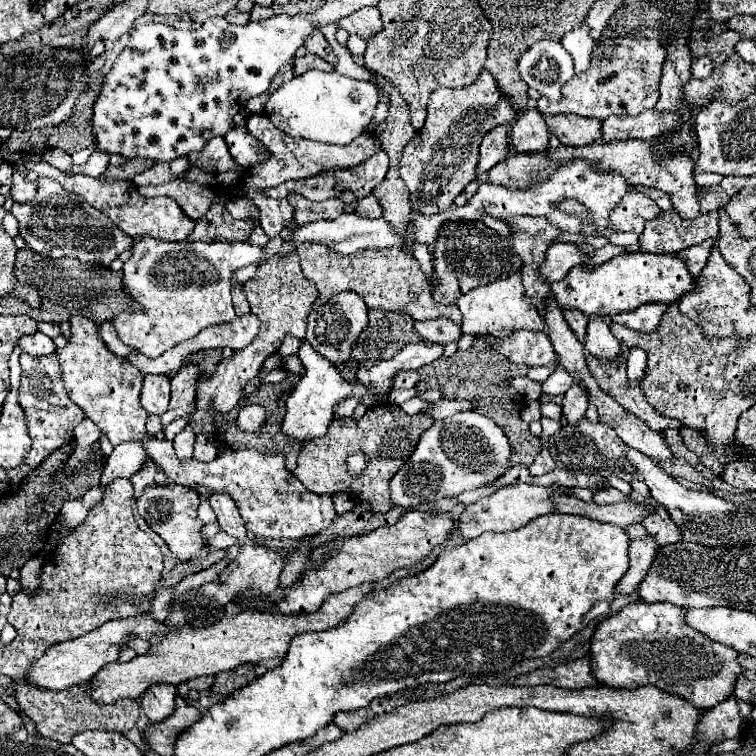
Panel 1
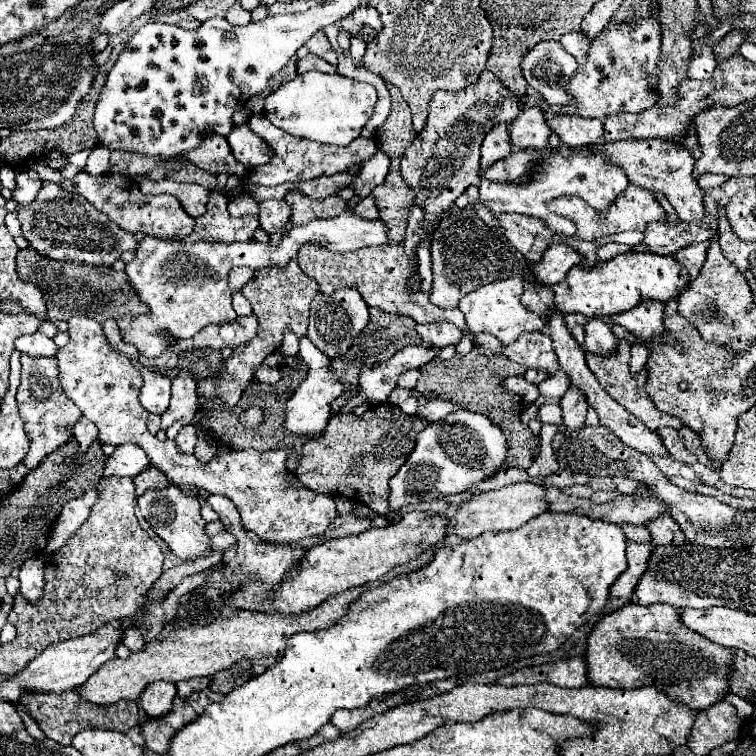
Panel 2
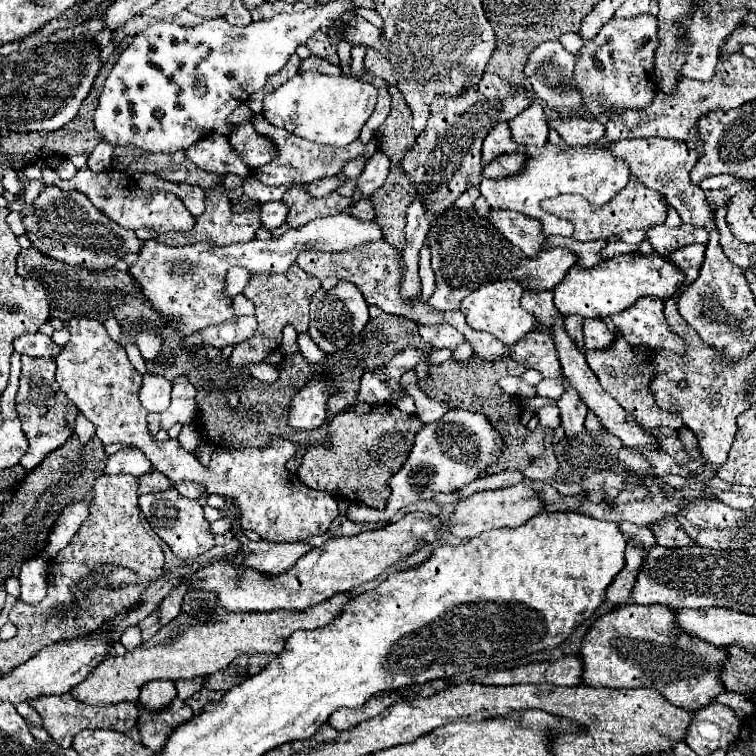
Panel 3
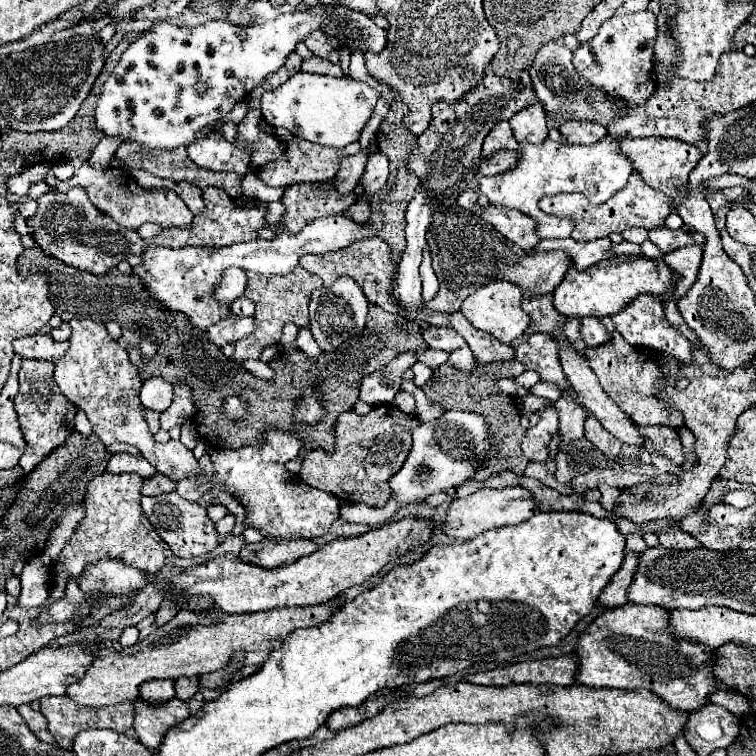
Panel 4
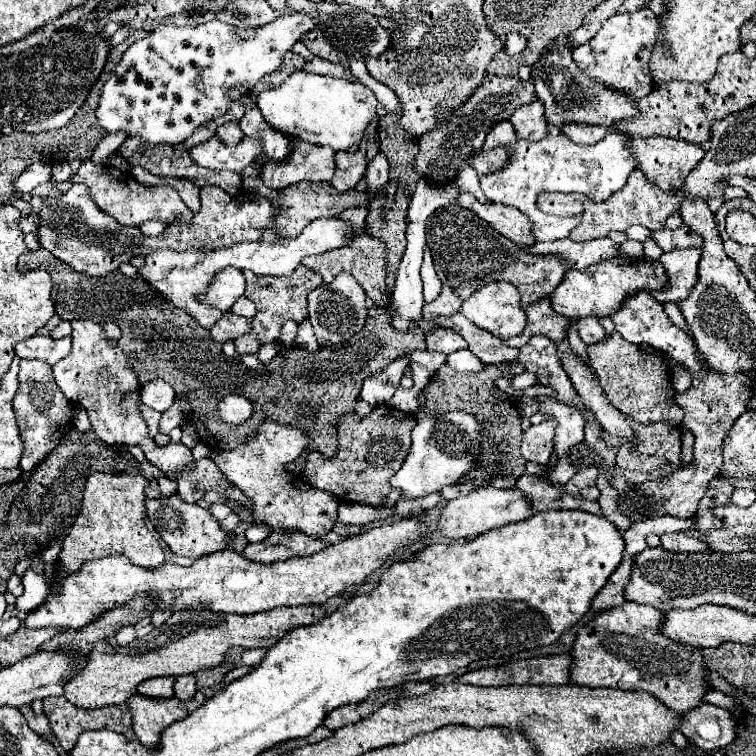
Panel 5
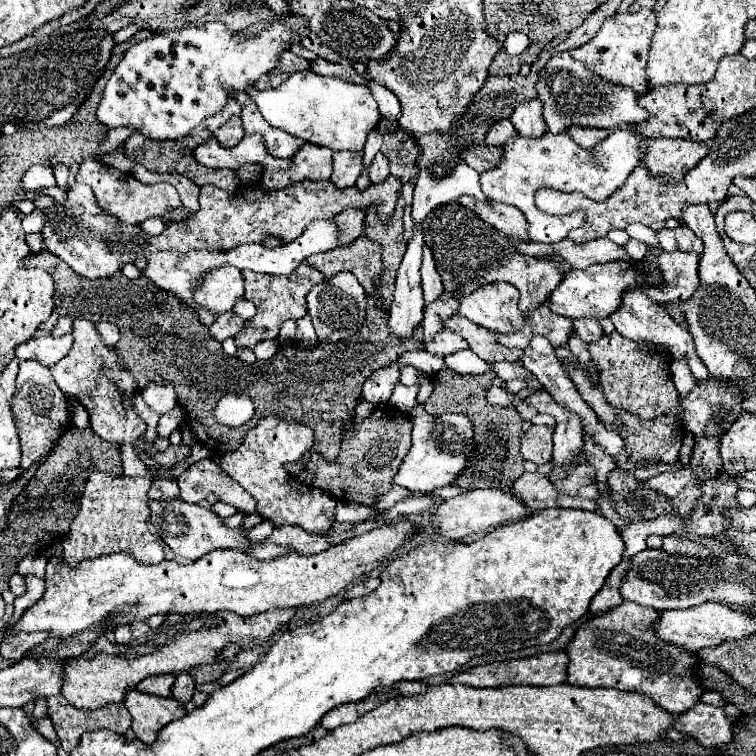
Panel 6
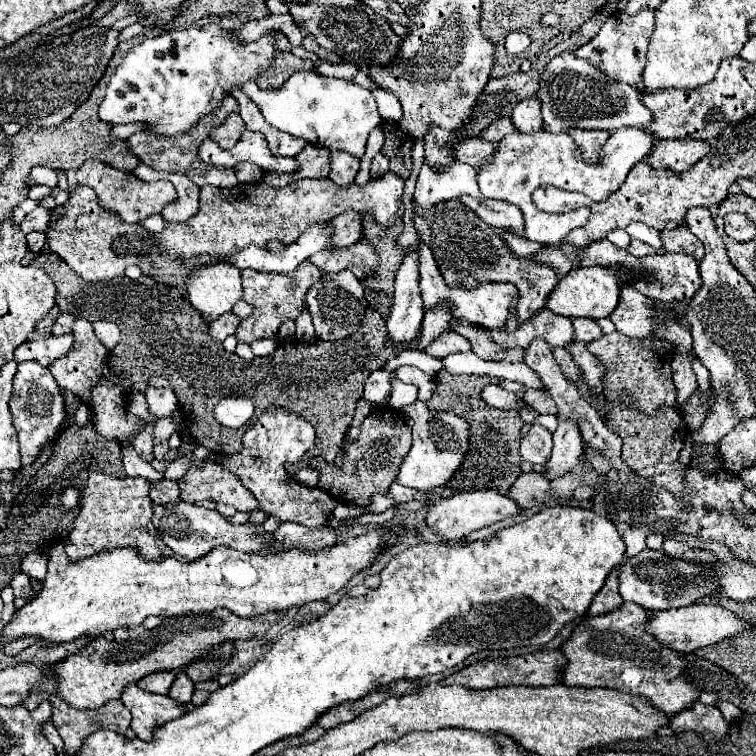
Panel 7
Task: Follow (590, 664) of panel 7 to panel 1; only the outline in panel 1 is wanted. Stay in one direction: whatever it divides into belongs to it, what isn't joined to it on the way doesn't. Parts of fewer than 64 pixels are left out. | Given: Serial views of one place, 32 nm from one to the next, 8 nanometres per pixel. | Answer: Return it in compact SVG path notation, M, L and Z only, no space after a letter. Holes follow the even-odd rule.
M632 602L618 614L608 616L596 626L590 640L592 676L598 684L616 688L638 688L652 684L670 694L682 694L676 682L684 682L684 700L700 710L724 702L732 690L740 664L736 650L712 642L708 636L692 630L684 622L686 610L672 604Z

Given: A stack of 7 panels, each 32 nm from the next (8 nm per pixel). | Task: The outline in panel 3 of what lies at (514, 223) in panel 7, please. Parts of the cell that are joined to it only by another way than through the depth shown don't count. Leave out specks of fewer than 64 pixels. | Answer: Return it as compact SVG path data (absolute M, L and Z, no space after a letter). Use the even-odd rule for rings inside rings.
M470 187L460 196L460 200L456 200L456 206L464 208L464 210L474 210L474 202L479 195L479 190L476 187ZM490 210L488 220L526 256L536 256L540 252L544 234L534 218L512 210Z

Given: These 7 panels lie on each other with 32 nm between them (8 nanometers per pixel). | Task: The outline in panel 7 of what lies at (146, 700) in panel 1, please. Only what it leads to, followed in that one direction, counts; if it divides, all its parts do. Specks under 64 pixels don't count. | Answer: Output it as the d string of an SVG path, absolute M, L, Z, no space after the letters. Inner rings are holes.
M154 672L152 676L144 676L144 680L138 680L136 684L146 692L168 694L168 688L174 682L174 678L176 678L176 672Z

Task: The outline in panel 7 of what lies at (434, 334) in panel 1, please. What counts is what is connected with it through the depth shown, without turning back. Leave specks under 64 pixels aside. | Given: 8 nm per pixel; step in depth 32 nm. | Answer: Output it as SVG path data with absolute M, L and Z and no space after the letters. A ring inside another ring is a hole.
M450 330L446 334L440 334L428 348L426 352L434 358L446 358L450 354L458 354L458 352L470 352L470 340L460 336L458 332Z

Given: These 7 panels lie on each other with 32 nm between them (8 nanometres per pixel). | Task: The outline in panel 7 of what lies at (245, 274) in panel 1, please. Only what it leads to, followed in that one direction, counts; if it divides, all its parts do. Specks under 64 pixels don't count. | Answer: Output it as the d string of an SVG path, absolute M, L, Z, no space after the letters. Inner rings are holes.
M228 262L204 266L188 276L184 292L188 294L192 308L214 322L220 318L220 314L230 312L242 298L240 268Z

